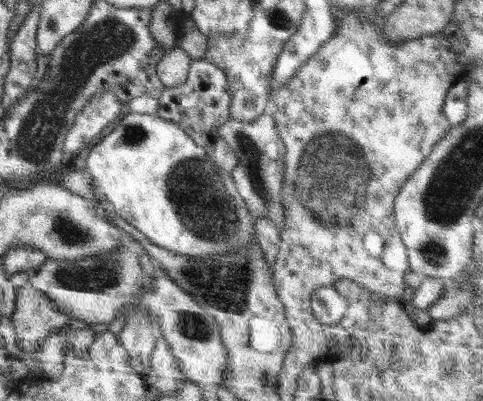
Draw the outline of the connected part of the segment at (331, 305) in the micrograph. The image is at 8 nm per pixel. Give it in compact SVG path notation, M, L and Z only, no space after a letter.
M334 285L316 289L310 296L310 303L314 319L322 329L326 329L326 325L337 327L347 310L346 300L337 292Z

